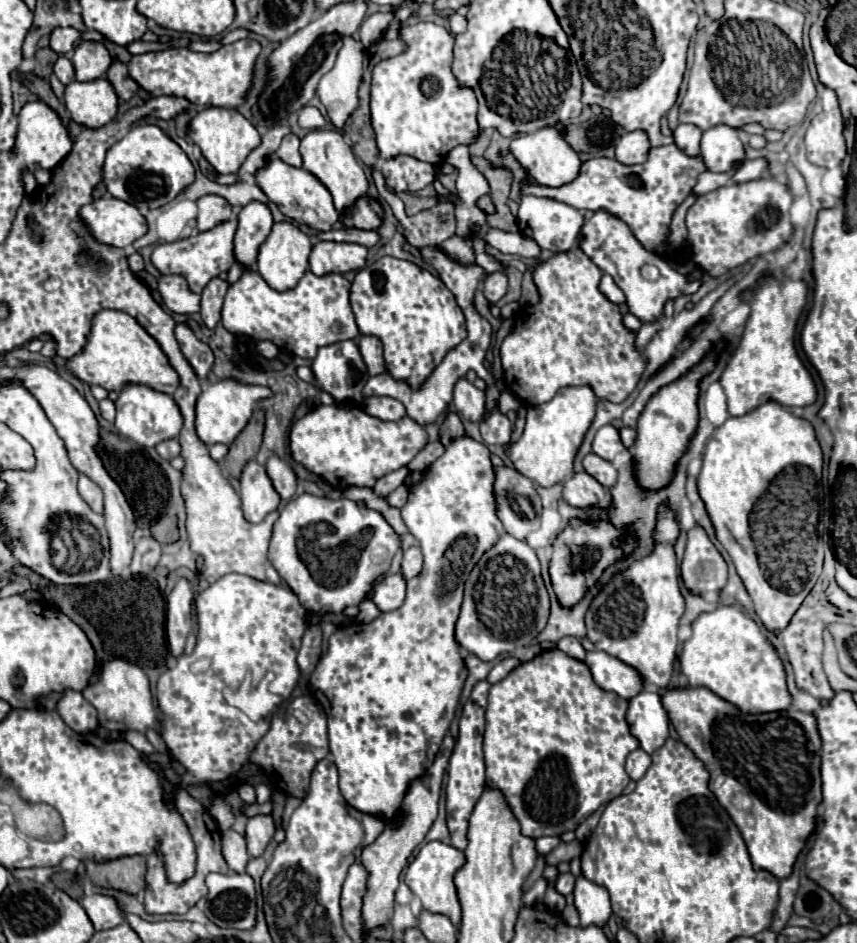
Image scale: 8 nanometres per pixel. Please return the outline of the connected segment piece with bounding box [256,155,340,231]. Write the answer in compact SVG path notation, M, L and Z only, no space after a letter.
M276 155L270 157L268 165L262 167L258 173L256 173L256 183L260 185L260 189L268 195L268 199L286 215L290 217L292 221L296 223L302 223L304 221L304 213L308 209L312 209L316 213L316 223L312 223L310 227L312 229L318 229L318 231L330 231L332 225L340 219L340 213L334 209L332 205L332 197L330 197L330 191L312 175L312 173L306 173L306 169L296 169L292 165L286 165L282 159L278 159Z

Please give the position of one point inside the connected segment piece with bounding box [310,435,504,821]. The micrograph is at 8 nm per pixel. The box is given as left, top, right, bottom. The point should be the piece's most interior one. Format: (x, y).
(389, 687)

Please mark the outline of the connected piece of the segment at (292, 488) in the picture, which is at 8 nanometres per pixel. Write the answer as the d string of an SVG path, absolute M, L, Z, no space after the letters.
M272 455L266 463L266 471L268 471L278 495L284 501L288 501L296 493L296 475L294 475L292 467L286 461L282 461L278 455Z

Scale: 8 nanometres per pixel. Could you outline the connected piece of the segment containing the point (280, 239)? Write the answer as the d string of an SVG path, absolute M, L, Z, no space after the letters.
M290 221L274 223L270 235L266 237L266 241L258 249L256 271L262 275L262 279L272 289L278 289L278 291L292 289L298 283L298 277L302 277L302 273L306 273L306 269L308 269L310 251L312 251L310 237L304 231L300 231L294 223L290 223Z

